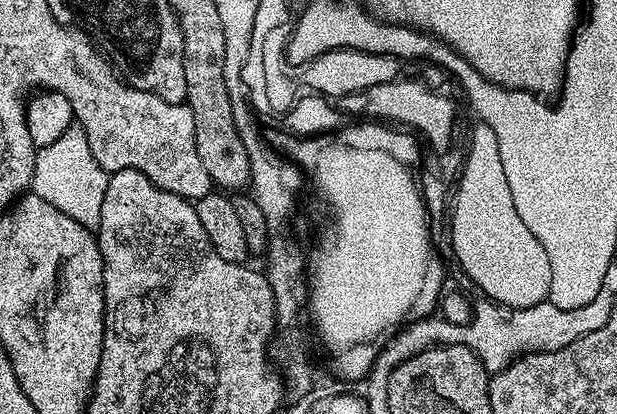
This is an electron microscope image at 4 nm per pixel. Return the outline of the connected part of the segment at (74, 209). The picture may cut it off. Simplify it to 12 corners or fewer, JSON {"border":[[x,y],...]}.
{"border":[[72,126],[34,153],[33,195],[97,230],[110,177]]}

